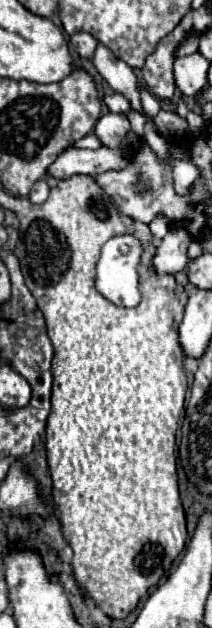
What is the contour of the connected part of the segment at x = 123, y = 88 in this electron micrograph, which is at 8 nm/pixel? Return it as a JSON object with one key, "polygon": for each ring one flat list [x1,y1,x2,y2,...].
{"polygon":[[97,44,93,64,95,64,97,72,109,82,109,86,129,100,131,110,143,114,141,96,139,96,139,90,137,90,137,78,135,78,133,70,123,60,113,56,103,44]]}

